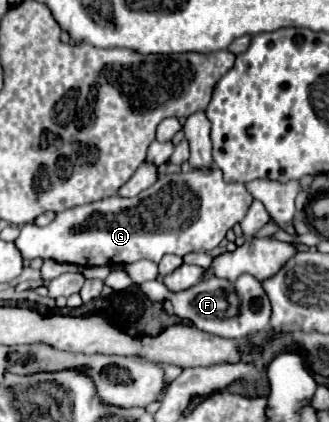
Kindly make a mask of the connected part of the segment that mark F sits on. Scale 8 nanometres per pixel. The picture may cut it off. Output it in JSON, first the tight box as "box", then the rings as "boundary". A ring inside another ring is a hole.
{"box":[171,275,271,339],"boundary":[[[241,275],[237,281],[227,281],[227,279],[209,279],[193,285],[191,289],[173,293],[171,297],[175,315],[181,319],[189,319],[197,329],[225,337],[225,339],[243,339],[251,335],[253,331],[259,333],[269,327],[269,317],[271,317],[271,305],[267,301],[267,293],[263,293],[263,285],[255,281],[251,275]],[[239,303],[237,315],[231,315],[229,305]]]}

